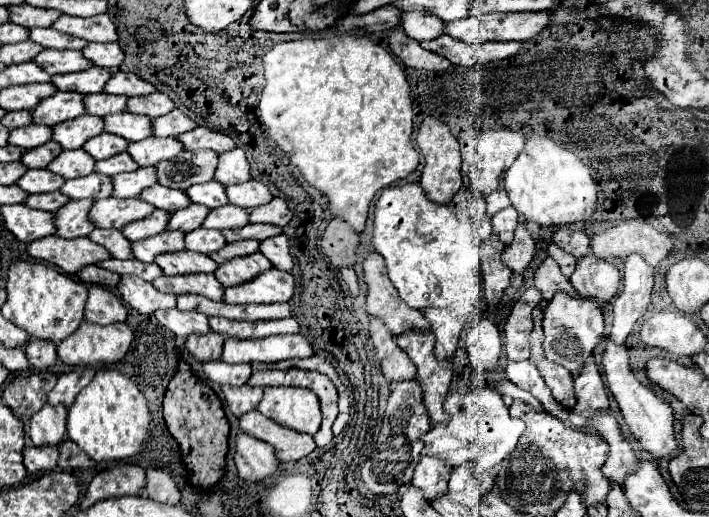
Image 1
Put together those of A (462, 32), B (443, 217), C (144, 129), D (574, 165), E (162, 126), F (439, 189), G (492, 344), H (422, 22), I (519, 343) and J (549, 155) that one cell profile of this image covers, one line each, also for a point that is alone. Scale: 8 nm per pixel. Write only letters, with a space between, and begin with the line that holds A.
A
B
C
D J
E
F
G
H
I

